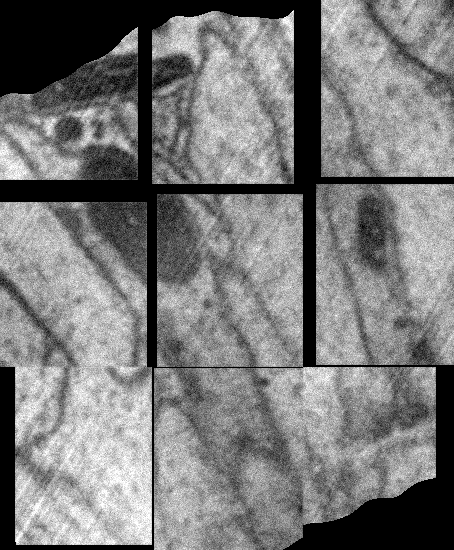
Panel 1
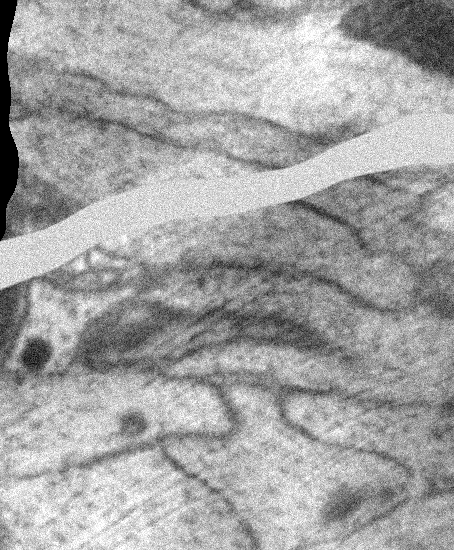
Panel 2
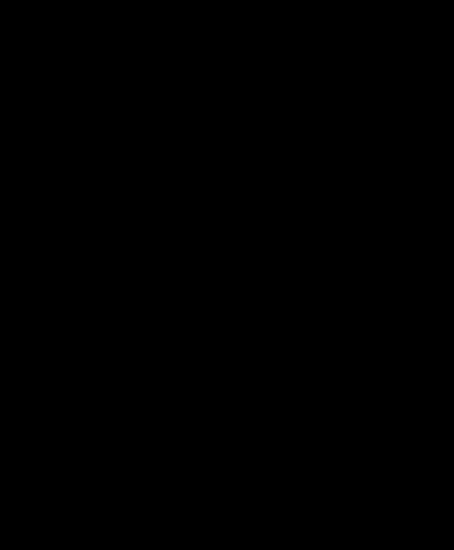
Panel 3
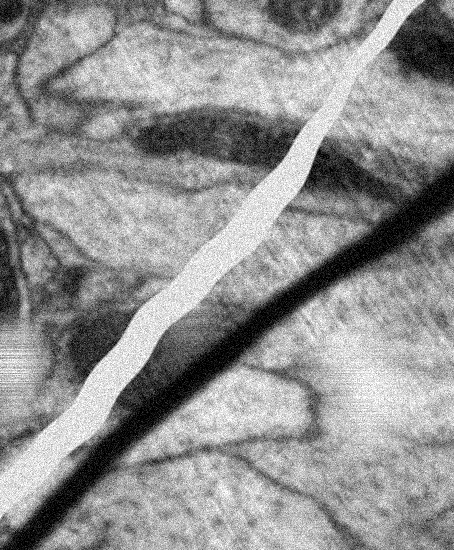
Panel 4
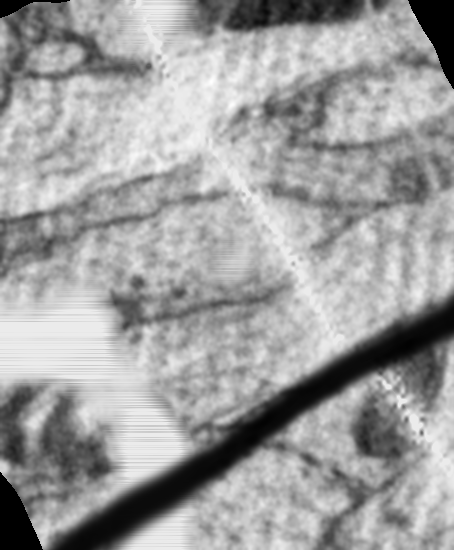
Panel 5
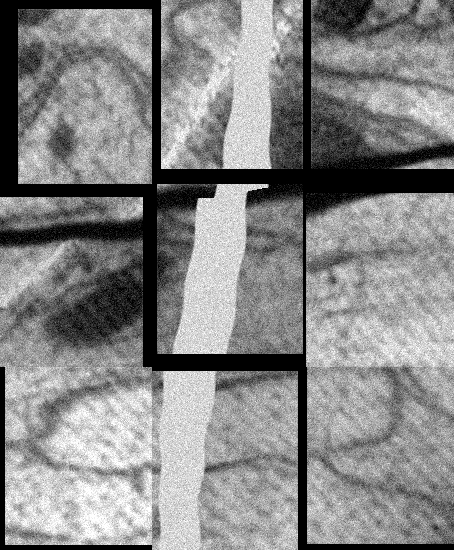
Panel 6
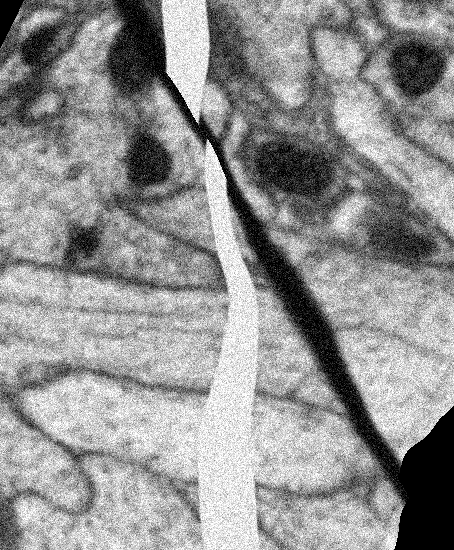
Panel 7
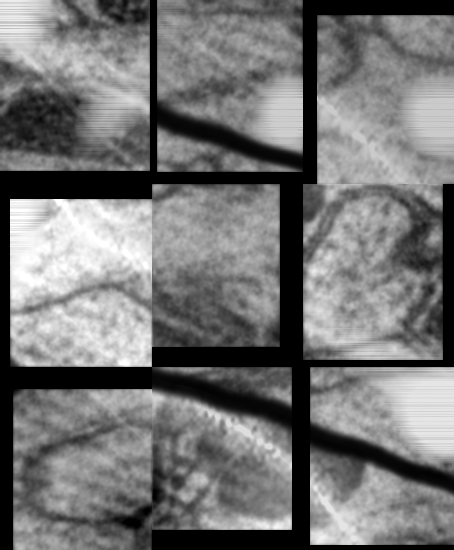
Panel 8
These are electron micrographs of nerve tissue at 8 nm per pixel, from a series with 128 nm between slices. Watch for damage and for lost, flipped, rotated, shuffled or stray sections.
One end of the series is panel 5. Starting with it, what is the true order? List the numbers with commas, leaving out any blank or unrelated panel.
5, 2, 1, 4, 8, 6, 7

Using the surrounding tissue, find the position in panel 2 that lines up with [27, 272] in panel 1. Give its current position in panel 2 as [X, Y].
[111, 448]

